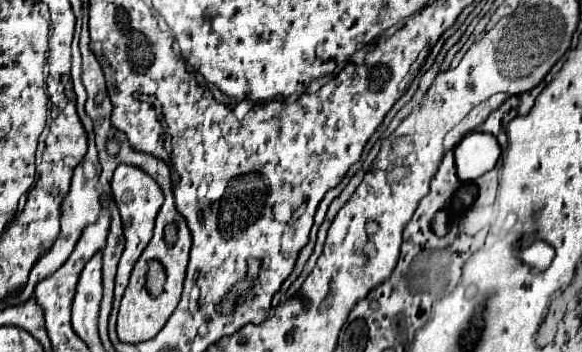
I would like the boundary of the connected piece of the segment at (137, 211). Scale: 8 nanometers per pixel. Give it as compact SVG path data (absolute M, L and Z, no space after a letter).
M117 166L111 190L121 212L123 234L129 226L139 226L139 240L151 240L153 222L163 204L163 194L157 182L135 166Z

